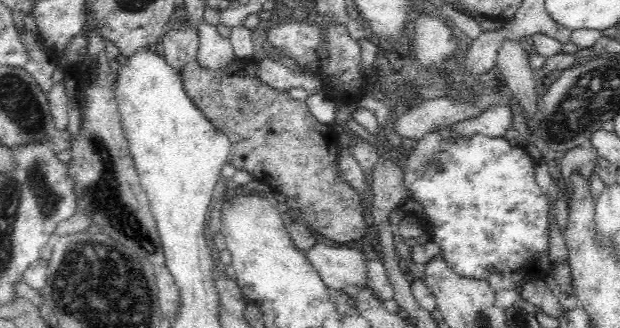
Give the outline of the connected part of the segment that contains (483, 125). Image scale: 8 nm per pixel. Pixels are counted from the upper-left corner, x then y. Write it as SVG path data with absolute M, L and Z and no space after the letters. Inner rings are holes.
M505 104L490 106L484 109L478 116L457 122L452 126L452 133L458 135L473 135L482 133L483 135L494 137L503 136L504 132L510 128L512 122L512 112Z

